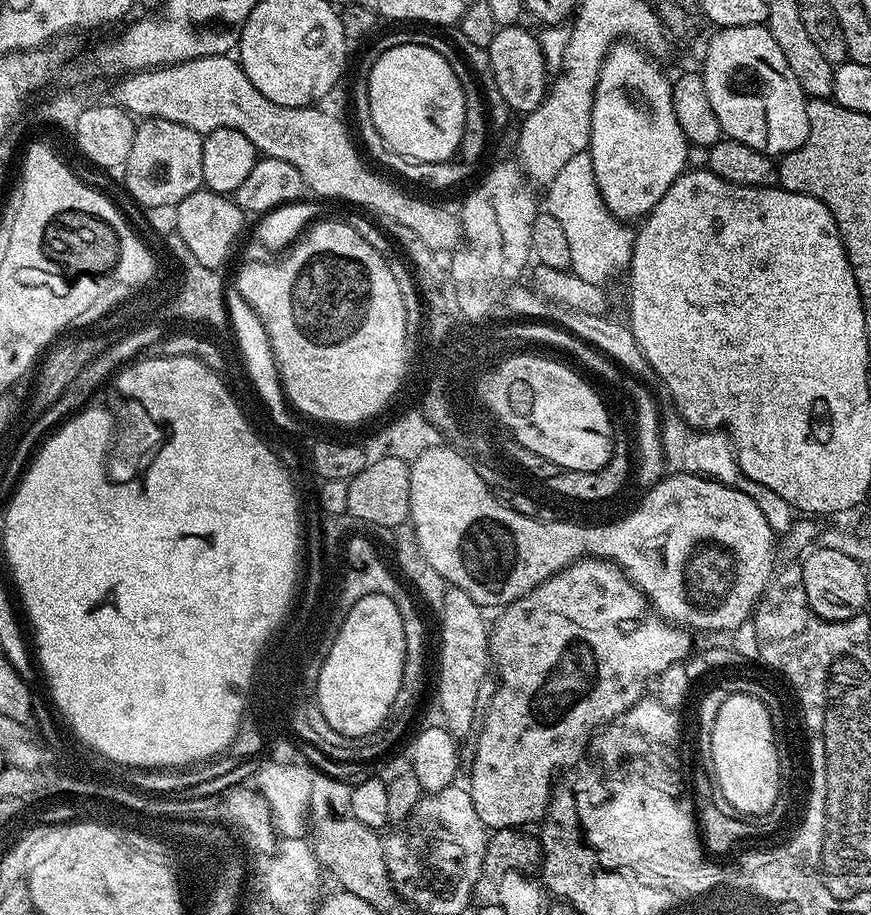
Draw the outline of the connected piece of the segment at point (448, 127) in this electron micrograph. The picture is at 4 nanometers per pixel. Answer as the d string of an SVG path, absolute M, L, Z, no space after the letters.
M396 44L393 48L388 48L372 64L372 69L368 72L368 84L366 91L369 98L370 118L373 119L374 126L377 127L378 134L385 140L391 151L398 155L407 156L410 161L418 163L442 163L444 160L451 161L459 153L460 143L462 142L462 130L466 122L466 98L464 97L464 88L458 82L458 74L450 66L448 59L441 54L435 47L427 48L424 44Z

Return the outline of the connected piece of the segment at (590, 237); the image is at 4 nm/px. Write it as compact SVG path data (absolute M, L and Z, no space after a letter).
M587 152L574 154L558 178L547 185L548 204L546 210L558 218L562 231L570 245L570 272L583 281L607 285L616 275L623 273L632 260L632 241L634 232L625 221L619 220L606 206L600 193L598 182L594 178L592 158Z

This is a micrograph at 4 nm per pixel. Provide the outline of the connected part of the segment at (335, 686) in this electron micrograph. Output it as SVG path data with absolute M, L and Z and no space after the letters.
M380 593L367 594L355 602L338 630L314 689L317 706L338 734L368 738L385 727L402 684L405 654L402 615L395 602Z

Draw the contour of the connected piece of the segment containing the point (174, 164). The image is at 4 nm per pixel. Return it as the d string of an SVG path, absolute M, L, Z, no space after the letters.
M166 118L141 119L135 125L133 145L122 167L129 194L138 203L145 204L144 208L148 210L180 204L186 194L194 194L203 185L203 145L204 136L190 130L190 126L182 126Z

